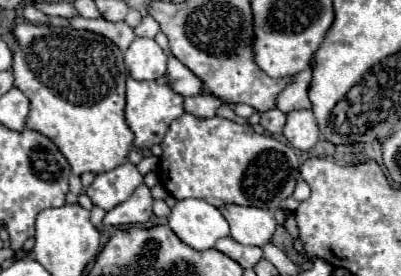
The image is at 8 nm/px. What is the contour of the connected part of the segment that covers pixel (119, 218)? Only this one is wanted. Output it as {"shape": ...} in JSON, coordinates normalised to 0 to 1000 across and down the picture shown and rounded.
{"shape":[[[347,670],[327,714],[307,736],[297,736],[292,750],[282,750],[277,764],[262,772],[257,786],[257,815],[342,815],[342,808],[362,808],[372,801],[372,786],[382,779],[377,764],[382,743],[382,714],[367,670]]]}

